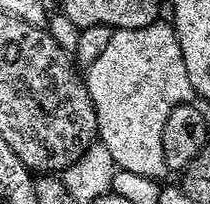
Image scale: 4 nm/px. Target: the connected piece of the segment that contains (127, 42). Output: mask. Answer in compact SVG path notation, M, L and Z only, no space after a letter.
M158 22L146 28L118 28L113 33L111 42L107 42L107 50L97 59L87 72L89 93L97 111L97 127L100 141L109 148L115 164L119 160L133 160L133 172L139 175L161 178L167 169L163 158L163 146L160 139L148 136L145 132L136 132L137 116L149 116L153 112L153 104L161 104L157 108L158 125L167 122L167 114L176 104L183 104L194 99L191 78L187 74L187 66L183 62L183 50L179 50L177 34L168 23Z

